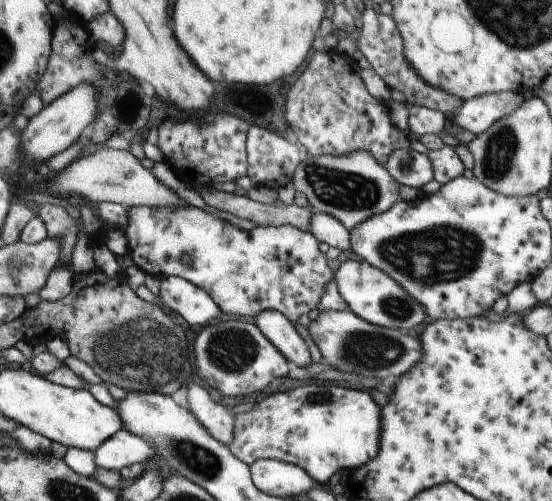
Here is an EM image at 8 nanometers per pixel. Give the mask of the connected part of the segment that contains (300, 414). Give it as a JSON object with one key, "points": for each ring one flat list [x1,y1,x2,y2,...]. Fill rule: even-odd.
{"points":[[330,382,323,383,322,386,316,386,315,384,305,384,305,386,299,386,299,388,293,388,293,390,287,390,287,392,276,392,268,398,264,398,261,402,257,402,258,406,247,413,239,414,236,416,236,430,234,431,234,440,229,444,228,448,230,452,243,463,251,466,258,459,274,459,285,463,299,466,312,480,323,485,330,481,333,475,339,469,351,470,363,466,365,462,369,462,372,458,377,456,379,452,379,442,381,442,381,408,375,404,375,400,371,398,369,392,365,390,356,390,353,388,346,388,341,386,333,386]]}

